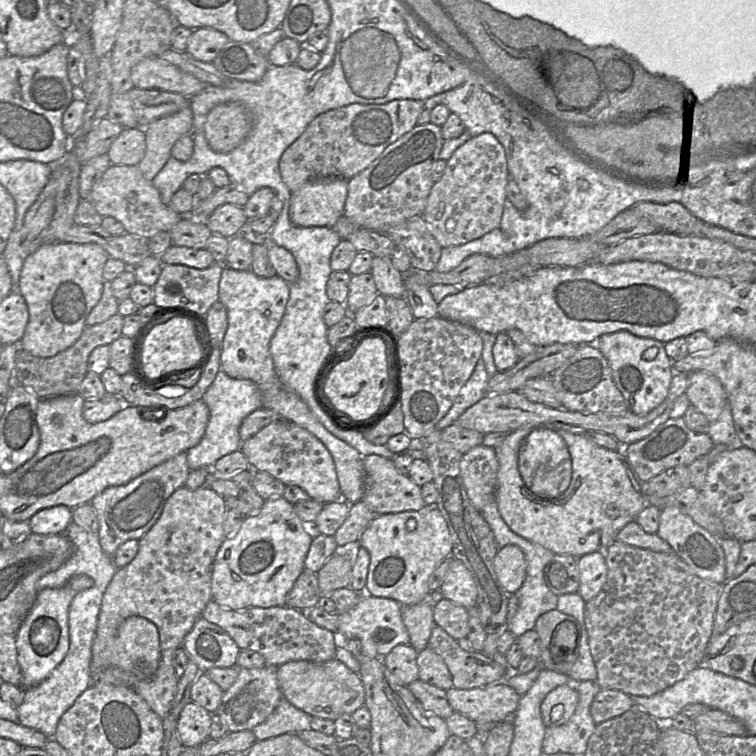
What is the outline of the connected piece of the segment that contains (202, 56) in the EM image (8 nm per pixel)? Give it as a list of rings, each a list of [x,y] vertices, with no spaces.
[[[209,27],[192,30],[186,52],[195,60],[213,62],[230,39],[223,32]]]

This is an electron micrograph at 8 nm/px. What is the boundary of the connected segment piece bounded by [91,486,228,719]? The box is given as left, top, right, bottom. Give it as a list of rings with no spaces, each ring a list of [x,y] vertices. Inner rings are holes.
[[[182,486],[167,499],[157,522],[140,539],[135,558],[126,566],[118,568],[107,586],[101,602],[95,637],[91,648],[92,683],[127,686],[142,697],[162,719],[168,714],[176,695],[178,677],[174,670],[174,655],[182,647],[185,636],[194,626],[202,611],[212,599],[211,577],[213,563],[225,539],[223,528],[228,507],[225,498],[208,486],[190,490]],[[130,616],[141,616],[151,621],[158,629],[161,656],[156,673],[147,680],[139,680],[120,668],[106,663],[106,650],[113,644],[120,625]]]

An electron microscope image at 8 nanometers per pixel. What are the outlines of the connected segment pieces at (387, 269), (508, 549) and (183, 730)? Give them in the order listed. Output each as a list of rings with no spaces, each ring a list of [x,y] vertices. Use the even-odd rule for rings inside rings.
[[[374,256],[370,273],[380,295],[405,298],[404,275],[393,266],[391,257]]]
[[[506,545],[494,557],[497,578],[508,594],[515,593],[523,584],[527,562],[523,551],[516,545]]]
[[[188,702],[177,721],[177,734],[183,747],[199,747],[209,739],[212,713],[195,702]]]

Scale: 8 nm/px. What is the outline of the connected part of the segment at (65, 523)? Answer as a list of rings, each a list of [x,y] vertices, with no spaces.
[[[57,505],[38,511],[28,520],[32,533],[40,535],[65,533],[72,522],[72,510],[67,506]]]

